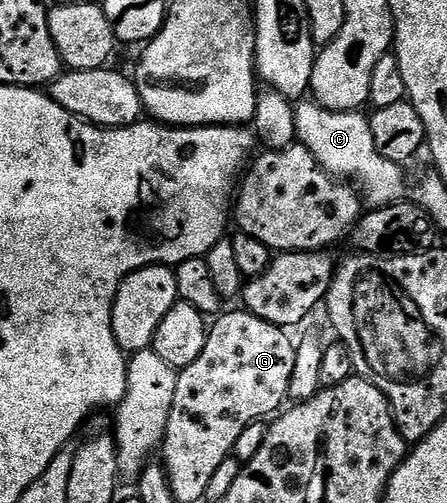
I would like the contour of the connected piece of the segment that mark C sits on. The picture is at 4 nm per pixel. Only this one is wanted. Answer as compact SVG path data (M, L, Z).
M315 101L297 102L295 108L297 140L310 149L310 153L314 153L329 175L351 181L366 199L368 194L369 201L376 207L387 207L389 203L399 203L405 198L405 168L401 164L386 161L386 157L378 153L367 114L360 111L331 111Z

